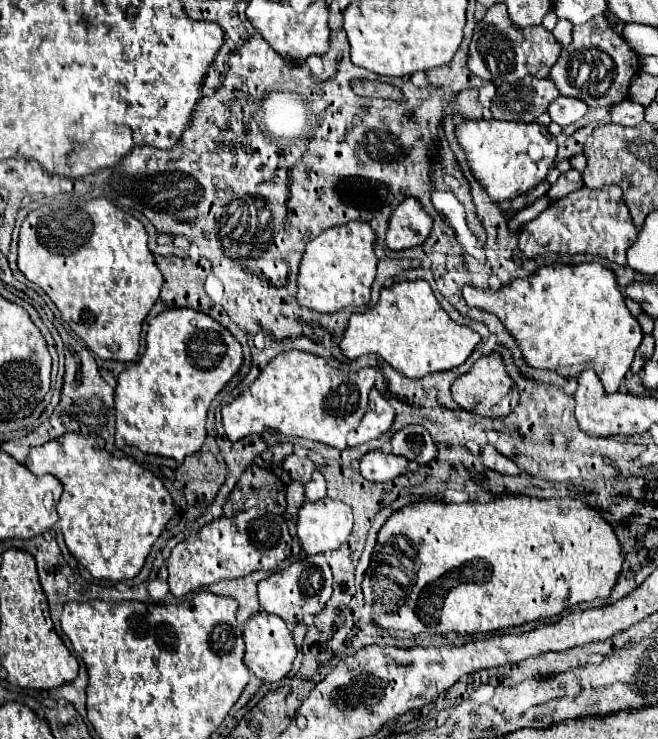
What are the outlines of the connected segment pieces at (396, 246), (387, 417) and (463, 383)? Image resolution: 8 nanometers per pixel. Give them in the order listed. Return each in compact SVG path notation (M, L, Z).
M405 197L391 213L385 245L391 251L403 251L421 245L433 227L433 219L423 211L415 197Z
M371 389L367 413L361 419L361 425L353 433L349 433L347 447L355 447L355 445L361 445L365 441L381 437L383 433L389 431L393 421L395 421L393 407L385 401L385 397L377 389Z
M495 353L481 357L479 361L473 363L469 373L457 377L451 385L451 397L461 409L471 411L481 417L491 417L491 419L503 419L505 415L513 413L513 409L519 403L519 391L517 391L515 383L509 379L501 357Z

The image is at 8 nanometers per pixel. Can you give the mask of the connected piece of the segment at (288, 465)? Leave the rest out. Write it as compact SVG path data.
M289 455L285 461L283 461L283 469L289 473L289 477L293 481L299 481L299 483L309 483L311 481L311 473L315 471L315 465L307 459L307 457L295 457L295 455Z

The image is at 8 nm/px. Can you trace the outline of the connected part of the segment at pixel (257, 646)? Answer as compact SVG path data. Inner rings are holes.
M259 611L255 617L251 617L245 623L243 639L245 639L245 657L243 657L243 661L245 661L247 669L253 675L257 675L259 679L263 679L267 683L277 683L291 671L297 649L295 649L295 643L293 643L293 635L291 635L287 623L281 621L281 617Z

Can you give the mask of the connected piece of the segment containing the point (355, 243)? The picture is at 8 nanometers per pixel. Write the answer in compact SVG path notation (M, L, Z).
M349 221L325 229L305 247L297 275L297 303L319 313L335 313L341 307L361 307L369 303L371 283L375 279L377 257L373 251L375 233L363 221Z

